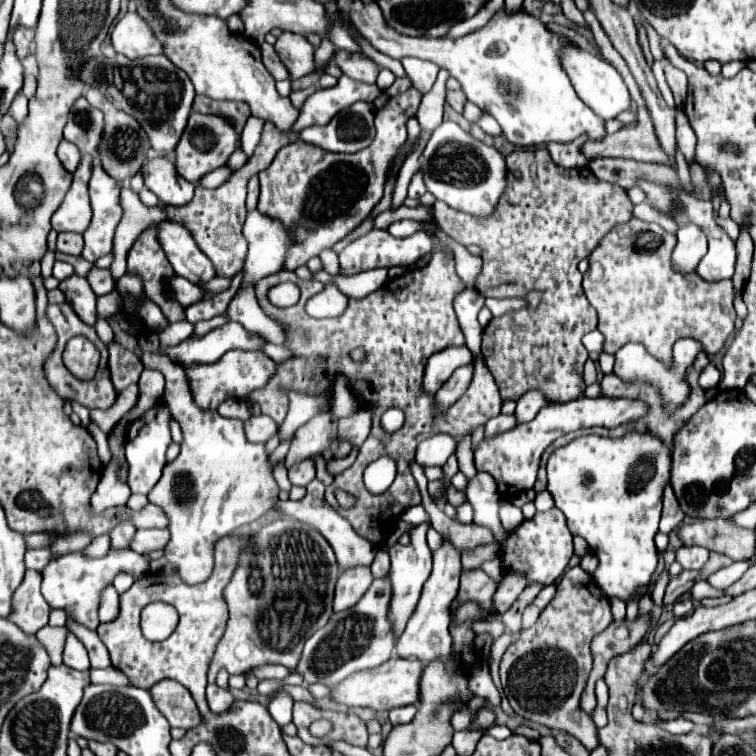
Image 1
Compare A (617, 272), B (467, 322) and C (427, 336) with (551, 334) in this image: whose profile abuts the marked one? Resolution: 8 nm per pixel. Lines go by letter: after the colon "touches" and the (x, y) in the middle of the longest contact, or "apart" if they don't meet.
A: touches (589, 302)
B: touches (480, 343)
C: touches (492, 374)

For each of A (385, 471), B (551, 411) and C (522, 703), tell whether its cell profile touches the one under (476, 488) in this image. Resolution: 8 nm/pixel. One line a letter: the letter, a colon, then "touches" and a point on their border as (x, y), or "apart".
A: apart
B: touches (494, 480)
C: apart

